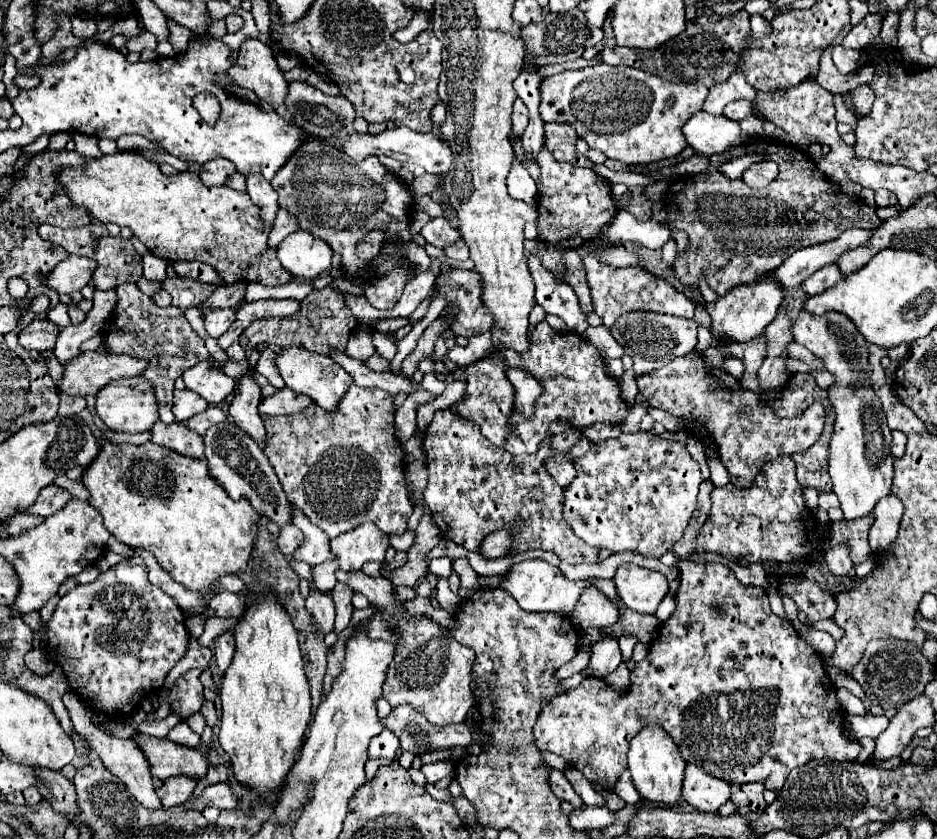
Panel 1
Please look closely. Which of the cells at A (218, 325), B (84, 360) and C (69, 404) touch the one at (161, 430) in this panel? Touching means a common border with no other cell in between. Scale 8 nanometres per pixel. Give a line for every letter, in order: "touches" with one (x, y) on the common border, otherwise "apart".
A: apart
B: apart
C: apart

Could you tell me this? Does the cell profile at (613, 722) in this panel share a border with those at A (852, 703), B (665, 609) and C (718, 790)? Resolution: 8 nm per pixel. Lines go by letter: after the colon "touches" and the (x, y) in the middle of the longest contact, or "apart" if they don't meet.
A: touches (839, 702)
B: touches (672, 611)
C: touches (709, 773)

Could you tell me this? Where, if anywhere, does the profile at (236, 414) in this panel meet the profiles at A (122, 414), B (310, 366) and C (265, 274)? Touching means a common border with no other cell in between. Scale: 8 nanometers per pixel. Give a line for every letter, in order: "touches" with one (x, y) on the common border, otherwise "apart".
A: apart
B: apart
C: apart

